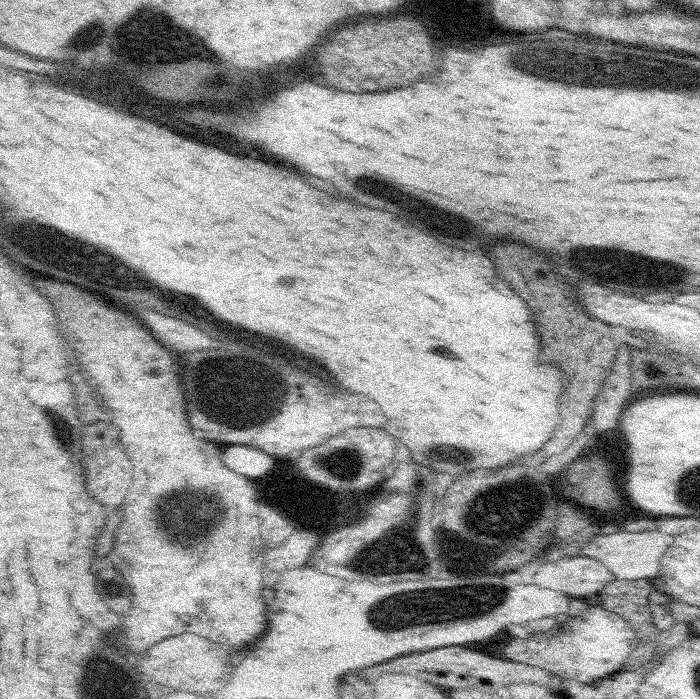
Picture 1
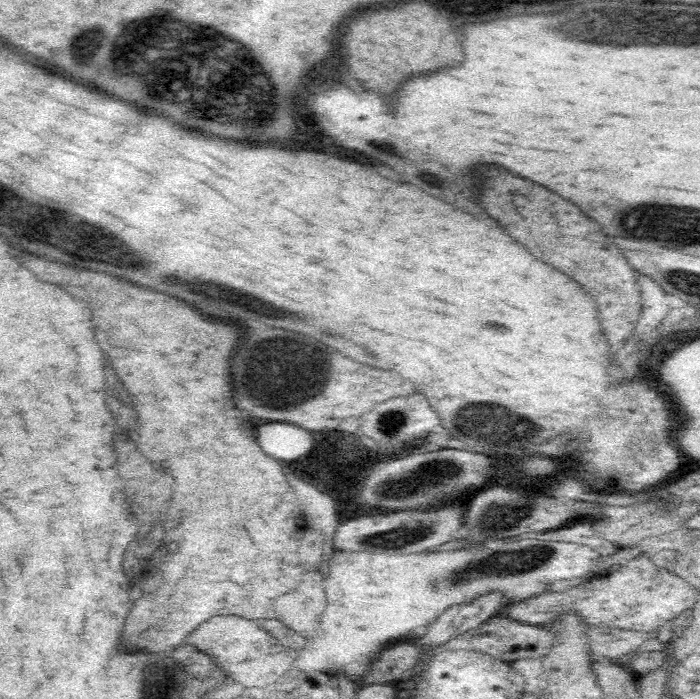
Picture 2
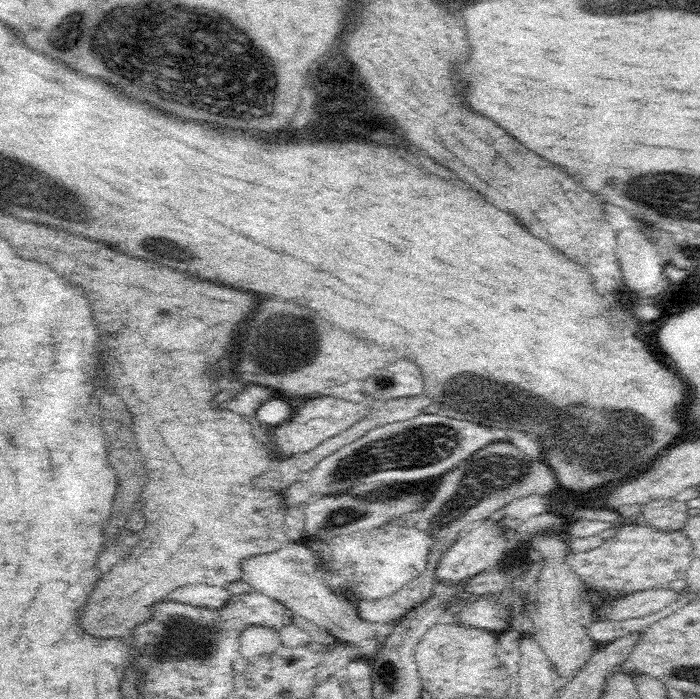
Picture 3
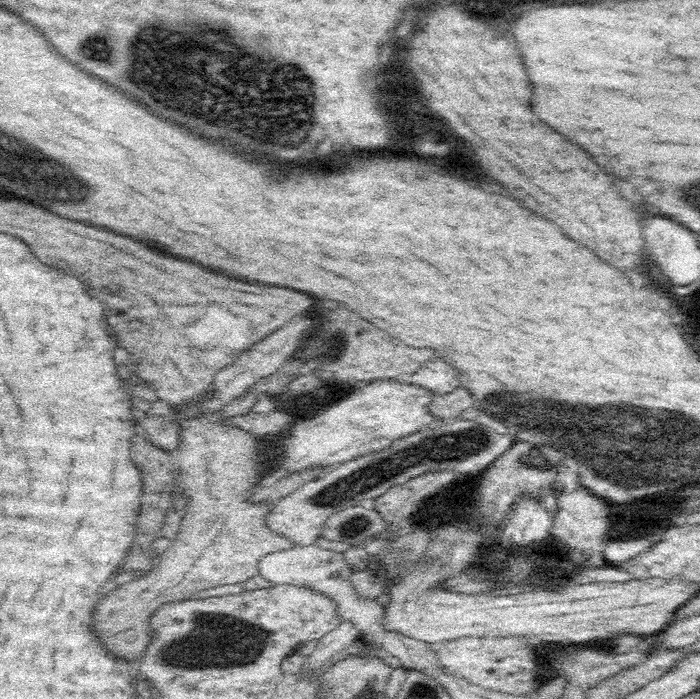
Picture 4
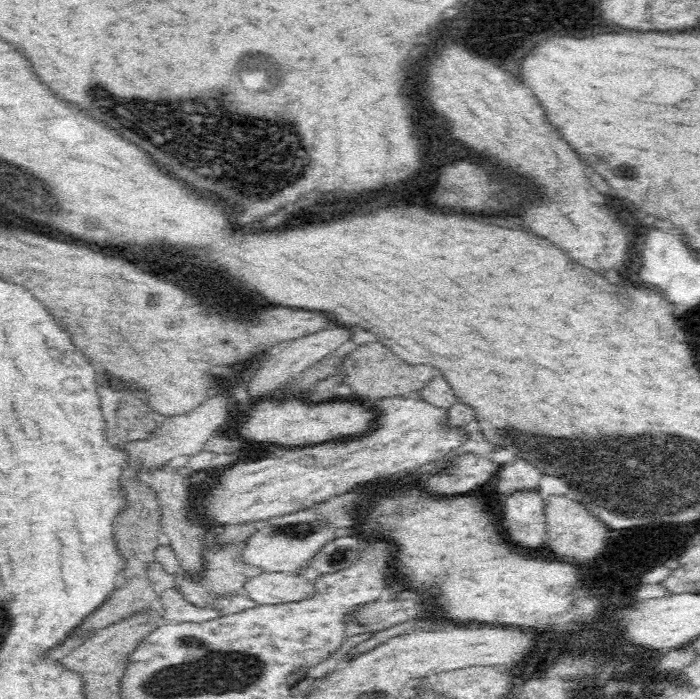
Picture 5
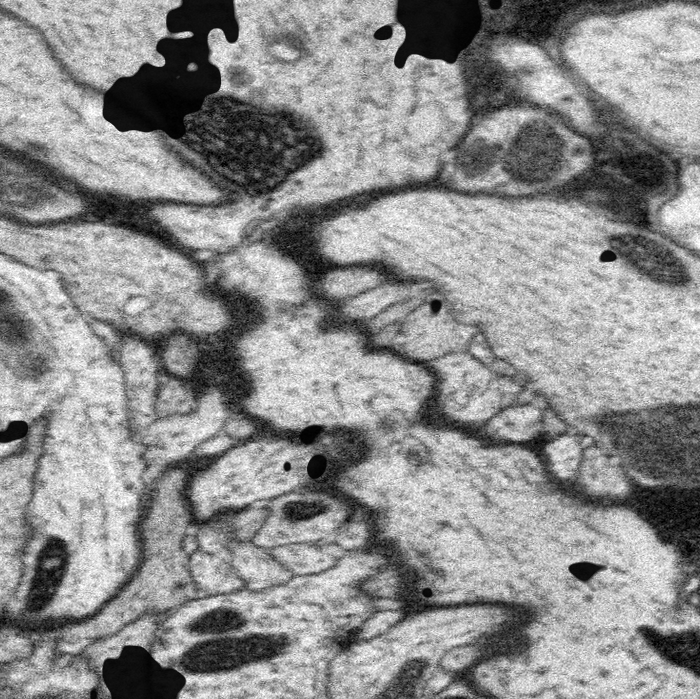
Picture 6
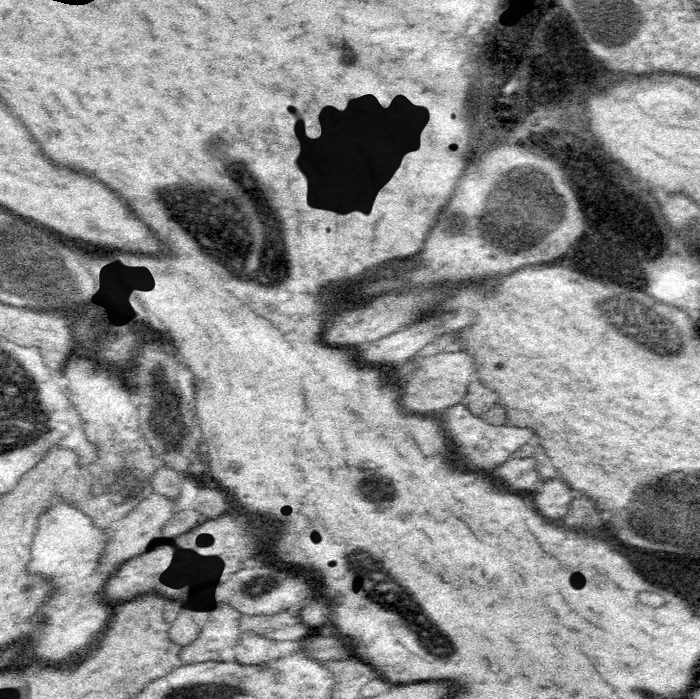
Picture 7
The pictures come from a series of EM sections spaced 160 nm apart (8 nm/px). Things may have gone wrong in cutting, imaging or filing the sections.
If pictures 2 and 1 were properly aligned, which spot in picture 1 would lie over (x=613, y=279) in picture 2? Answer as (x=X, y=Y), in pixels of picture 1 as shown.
(x=592, y=321)

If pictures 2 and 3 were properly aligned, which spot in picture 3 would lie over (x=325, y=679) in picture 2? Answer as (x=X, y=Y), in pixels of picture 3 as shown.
(x=305, y=649)

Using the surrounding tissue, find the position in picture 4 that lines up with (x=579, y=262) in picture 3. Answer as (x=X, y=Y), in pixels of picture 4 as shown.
(x=608, y=266)

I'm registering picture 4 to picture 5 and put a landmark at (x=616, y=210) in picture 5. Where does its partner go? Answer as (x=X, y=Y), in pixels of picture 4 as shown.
(x=627, y=185)

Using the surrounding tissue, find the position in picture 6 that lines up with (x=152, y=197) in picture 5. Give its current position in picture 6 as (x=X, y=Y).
(x=174, y=172)

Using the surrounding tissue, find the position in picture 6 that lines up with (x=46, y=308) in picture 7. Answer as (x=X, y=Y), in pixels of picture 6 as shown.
(x=69, y=237)

